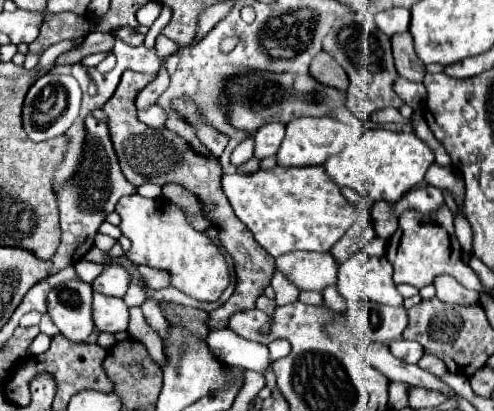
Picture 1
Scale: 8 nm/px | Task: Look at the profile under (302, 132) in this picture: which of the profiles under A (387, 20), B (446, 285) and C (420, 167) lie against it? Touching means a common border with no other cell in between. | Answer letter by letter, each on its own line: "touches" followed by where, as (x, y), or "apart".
A: apart
B: apart
C: touches (334, 154)

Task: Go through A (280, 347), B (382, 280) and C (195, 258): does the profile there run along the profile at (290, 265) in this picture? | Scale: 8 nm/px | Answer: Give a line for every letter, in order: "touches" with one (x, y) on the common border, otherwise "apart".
A: apart
B: touches (337, 273)
C: apart

